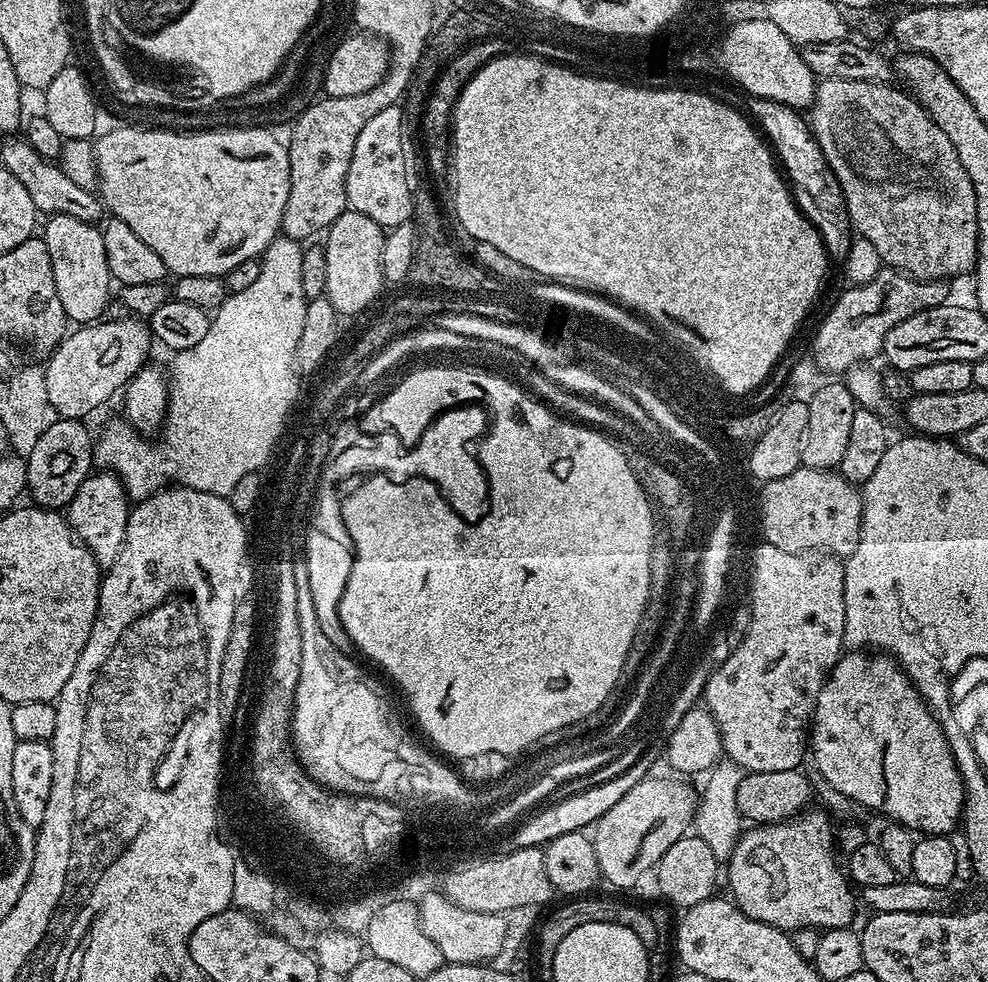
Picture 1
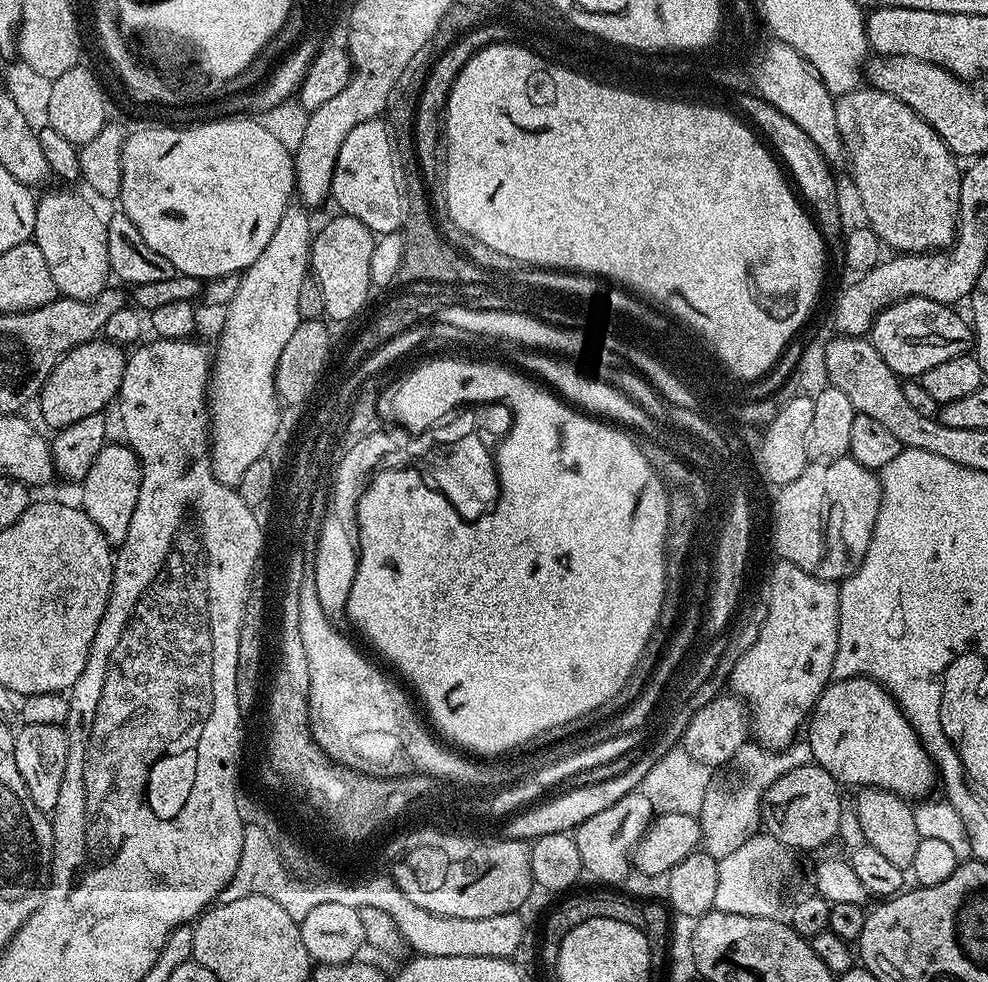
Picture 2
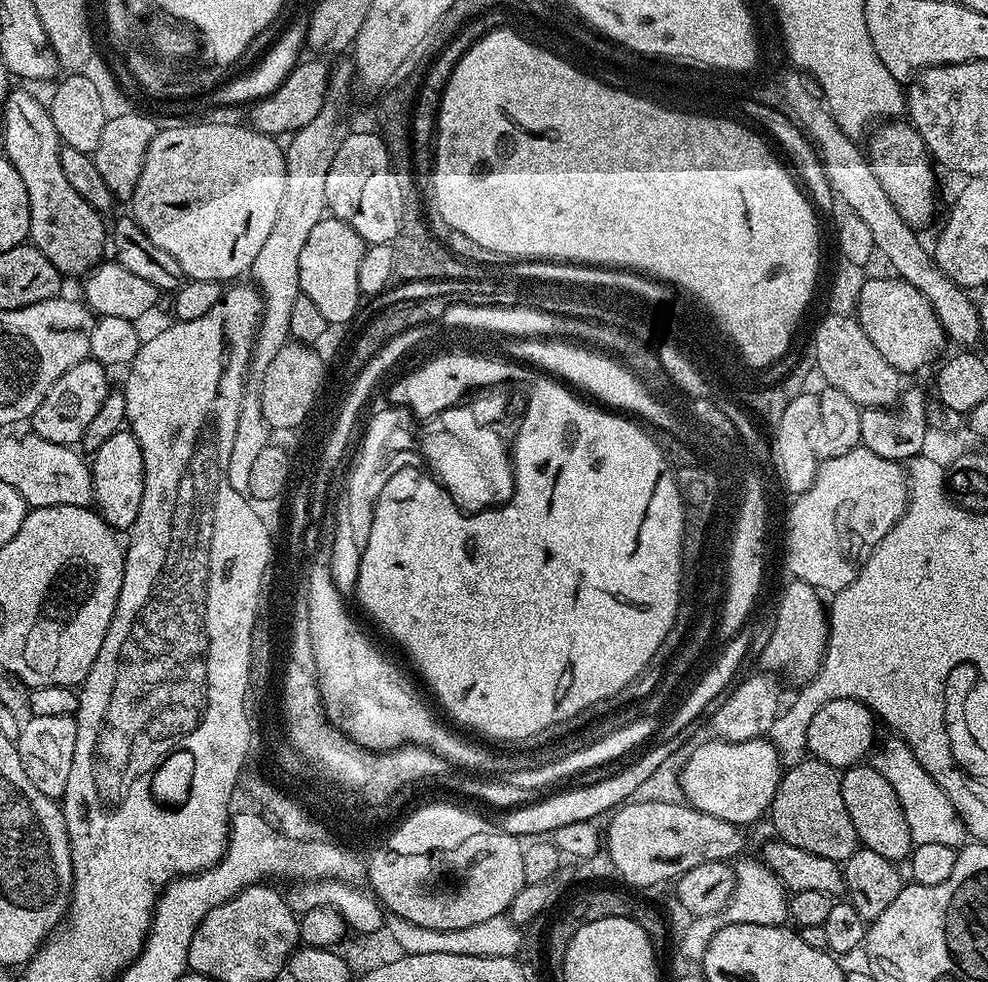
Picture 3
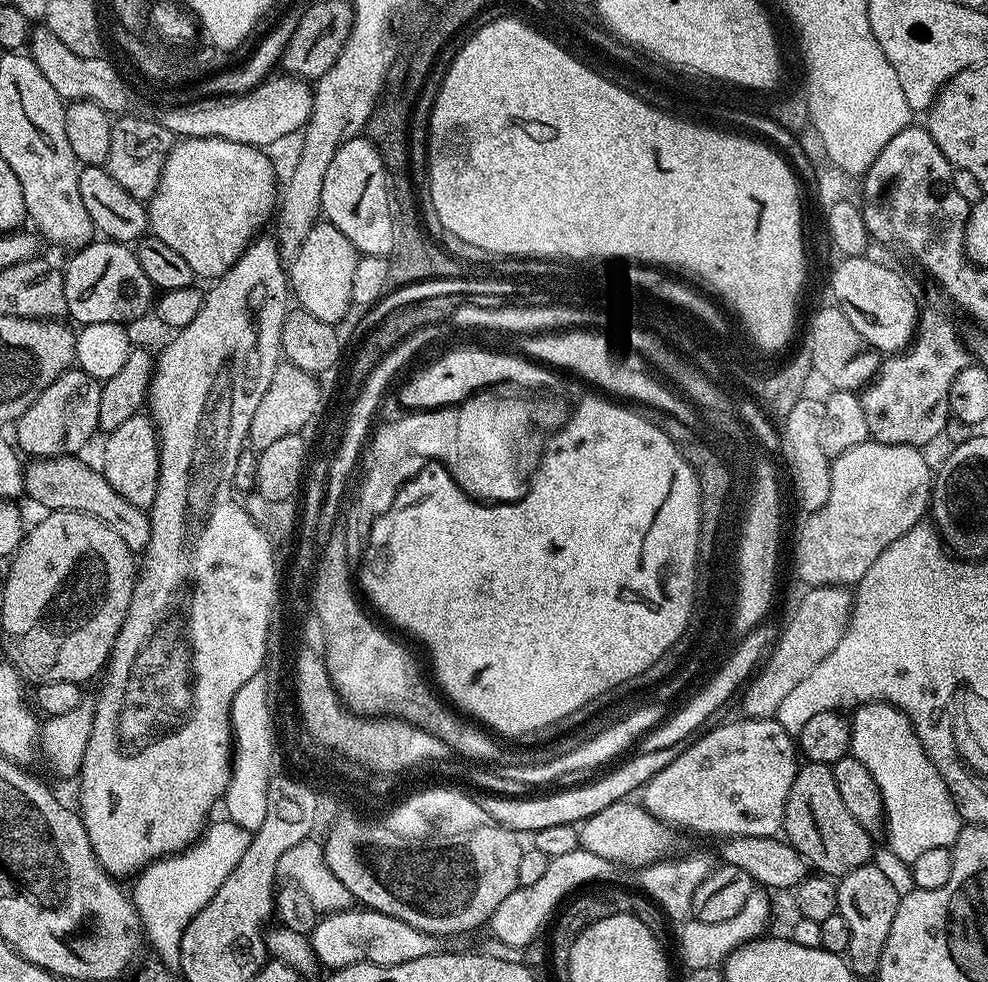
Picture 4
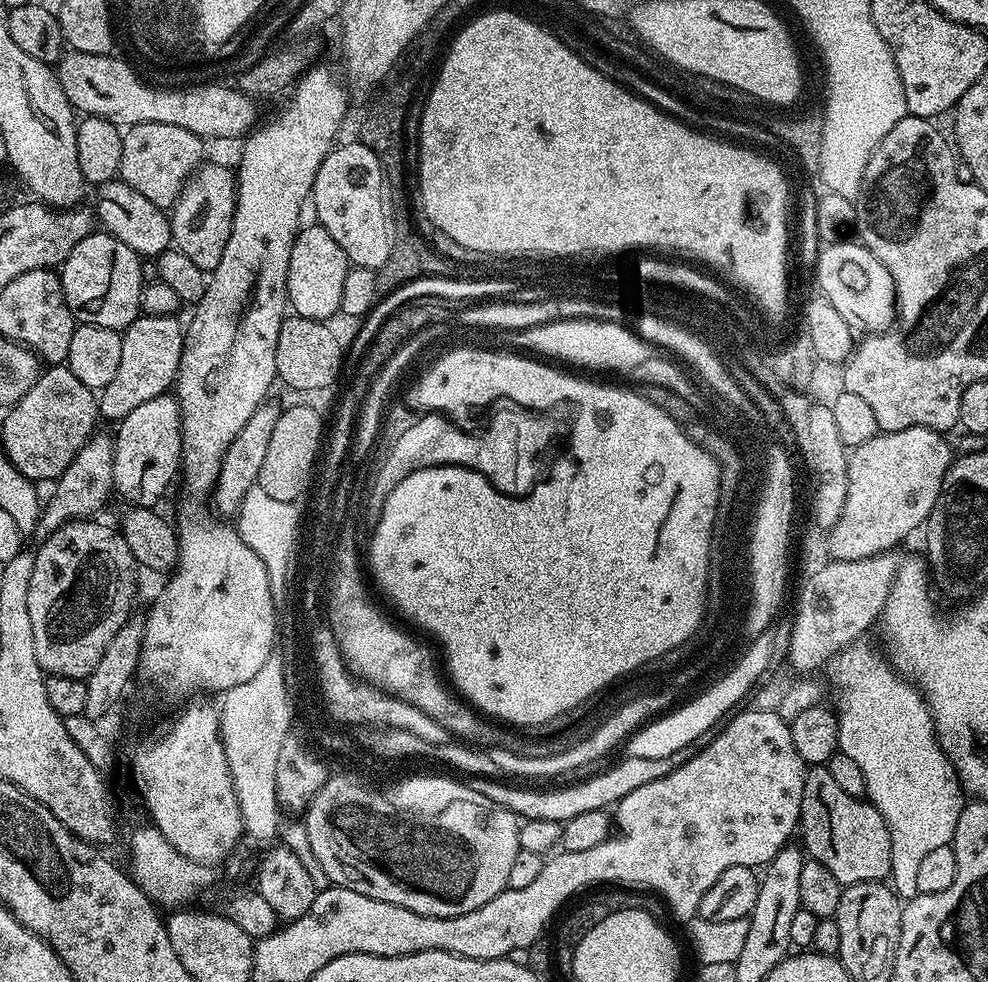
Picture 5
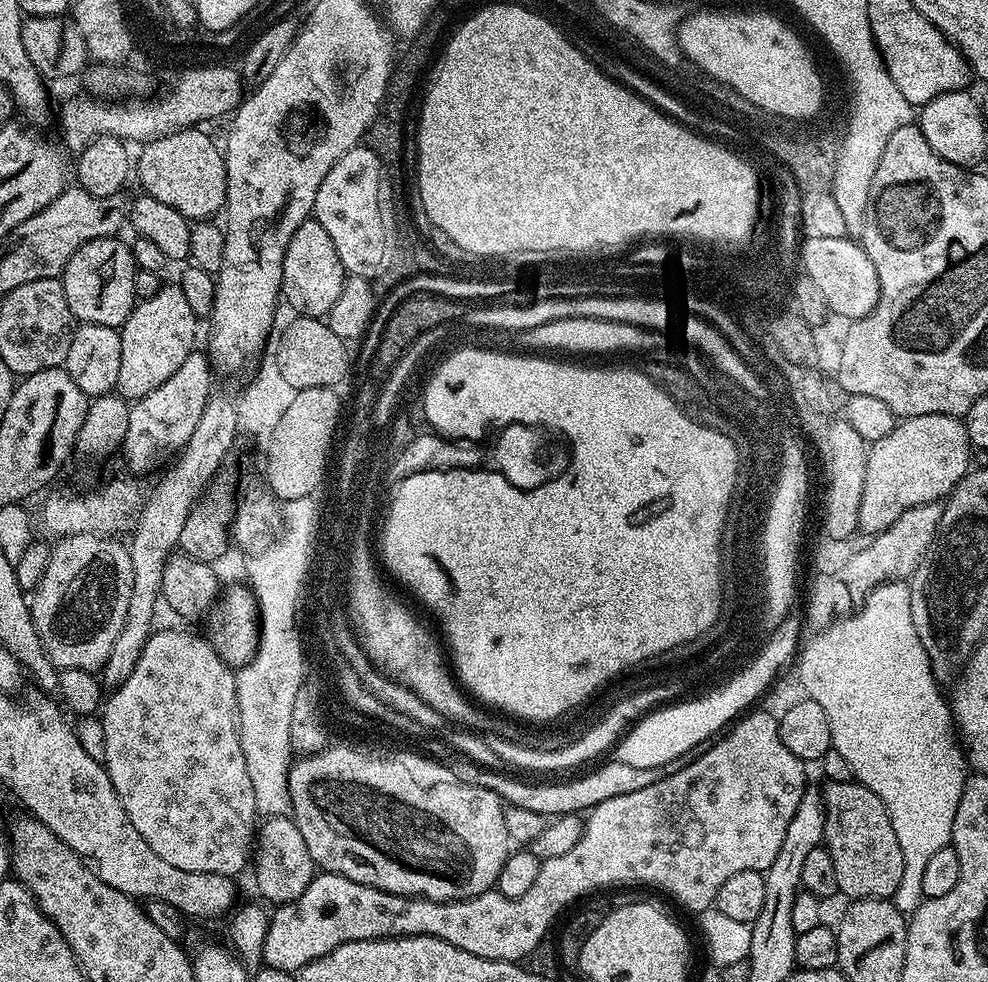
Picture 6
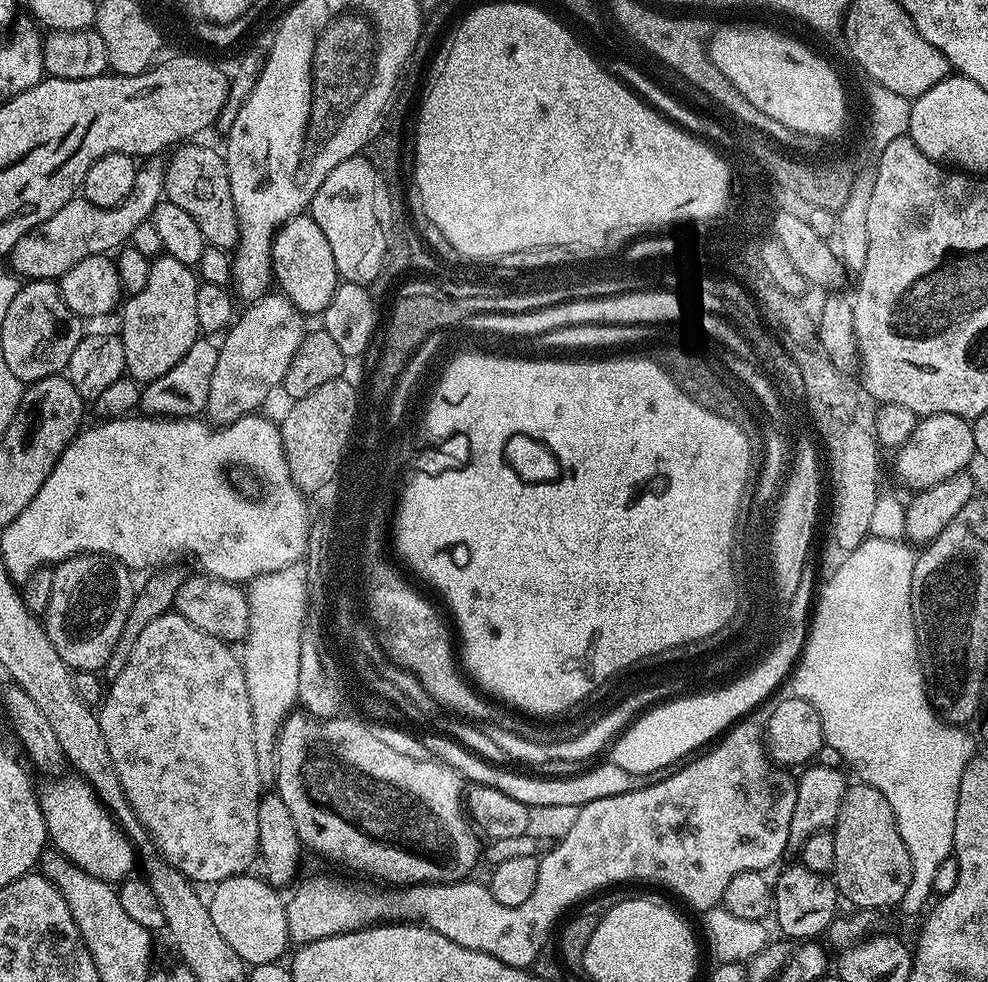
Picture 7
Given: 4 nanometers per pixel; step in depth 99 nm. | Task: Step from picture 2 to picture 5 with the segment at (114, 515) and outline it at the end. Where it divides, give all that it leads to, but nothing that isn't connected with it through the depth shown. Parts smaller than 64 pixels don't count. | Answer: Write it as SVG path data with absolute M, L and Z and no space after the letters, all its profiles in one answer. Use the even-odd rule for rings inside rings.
M172 394L150 398L150 402L142 402L142 406L126 414L117 428L120 429L114 432L112 445L112 487L115 495L129 500L129 505L155 509L182 468L184 443L180 433L180 401Z

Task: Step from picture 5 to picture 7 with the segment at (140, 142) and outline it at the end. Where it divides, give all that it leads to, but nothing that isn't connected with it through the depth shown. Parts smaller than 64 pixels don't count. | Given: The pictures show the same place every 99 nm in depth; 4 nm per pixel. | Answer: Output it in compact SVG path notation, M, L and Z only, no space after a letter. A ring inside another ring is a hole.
M185 142L167 157L164 170L164 194L167 203L186 210L202 230L205 241L221 250L235 249L240 240L234 198L230 194L230 178L225 157L197 142Z

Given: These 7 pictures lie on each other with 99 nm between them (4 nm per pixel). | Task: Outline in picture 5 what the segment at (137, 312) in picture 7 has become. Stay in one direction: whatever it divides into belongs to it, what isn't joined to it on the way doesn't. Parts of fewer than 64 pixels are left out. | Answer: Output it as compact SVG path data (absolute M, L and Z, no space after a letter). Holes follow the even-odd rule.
M139 315L136 321L124 329L121 338L121 361L114 378L98 392L98 412L113 422L126 418L142 402L150 402L150 398L165 395L176 383L176 372L180 369L180 359L184 349L183 323L179 324L176 316Z

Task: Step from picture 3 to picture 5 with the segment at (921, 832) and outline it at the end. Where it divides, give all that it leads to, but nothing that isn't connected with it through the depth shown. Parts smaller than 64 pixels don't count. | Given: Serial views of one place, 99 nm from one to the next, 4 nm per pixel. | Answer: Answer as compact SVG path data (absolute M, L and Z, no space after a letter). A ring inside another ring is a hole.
M864 643L848 645L826 665L826 672L832 675L833 686L840 688L834 703L839 751L844 752L862 770L866 799L880 811L890 830L890 884L901 901L907 902L919 893L917 869L925 855L938 846L951 845L954 826L958 826L958 814L962 814L966 803L966 793L960 787L954 766L938 742L932 712L921 696L919 687L894 670L887 659L884 661L878 649Z

